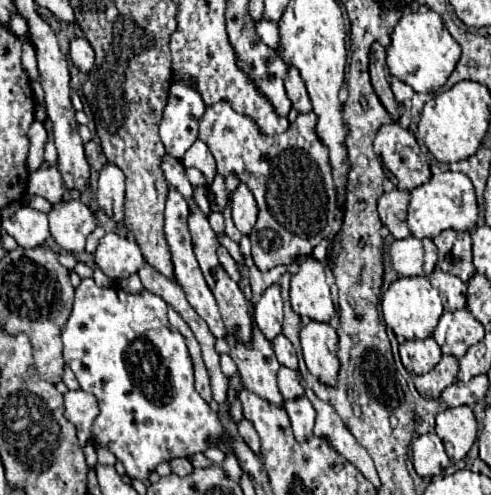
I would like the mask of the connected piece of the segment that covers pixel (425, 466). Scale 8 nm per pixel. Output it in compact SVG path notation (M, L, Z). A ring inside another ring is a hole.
M434 433L421 435L411 445L411 459L417 475L423 479L441 475L452 464L441 439Z

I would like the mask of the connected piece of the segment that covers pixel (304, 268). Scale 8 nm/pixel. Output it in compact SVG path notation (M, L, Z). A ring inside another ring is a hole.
M313 255L299 257L297 273L291 279L291 305L299 317L313 321L327 323L335 315L325 265Z

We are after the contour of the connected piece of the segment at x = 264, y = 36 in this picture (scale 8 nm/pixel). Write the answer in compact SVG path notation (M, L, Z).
M257 21L255 23L257 27L257 33L261 37L261 41L275 49L275 51L281 51L281 35L279 35L279 25L277 23L271 23L271 21Z

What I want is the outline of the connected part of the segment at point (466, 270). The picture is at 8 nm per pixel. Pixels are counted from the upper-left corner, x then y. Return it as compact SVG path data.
M449 229L437 235L433 241L439 251L437 267L467 283L475 275L475 267L471 263L471 235L467 231L461 233Z

